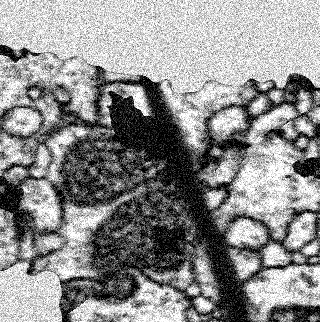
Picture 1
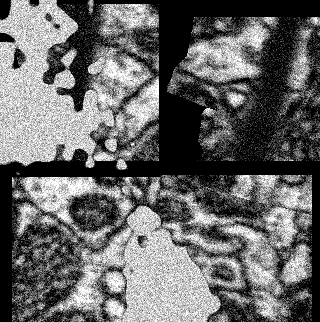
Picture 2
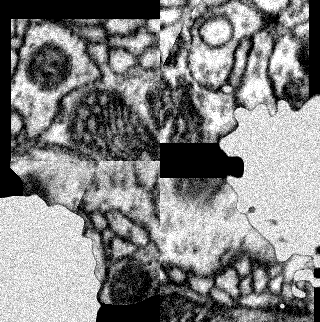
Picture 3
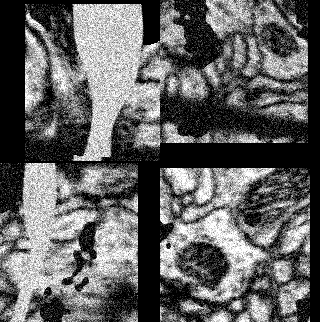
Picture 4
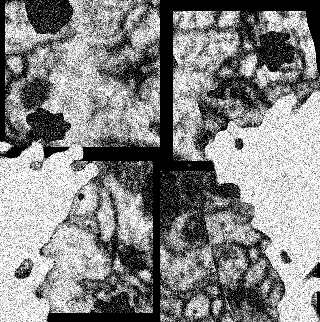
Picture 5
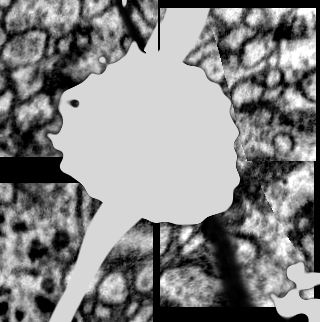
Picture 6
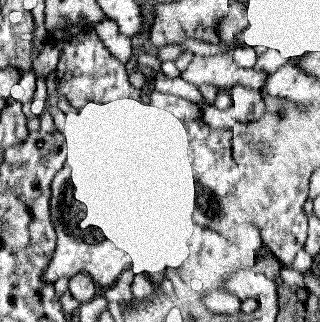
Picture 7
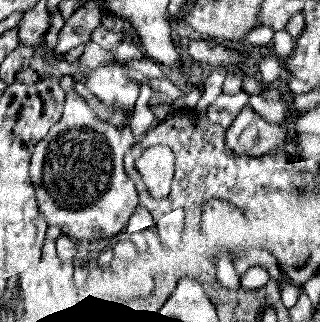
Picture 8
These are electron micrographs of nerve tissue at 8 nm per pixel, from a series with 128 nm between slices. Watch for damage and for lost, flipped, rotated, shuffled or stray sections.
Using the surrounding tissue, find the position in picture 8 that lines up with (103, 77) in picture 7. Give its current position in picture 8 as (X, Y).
(110, 43)

